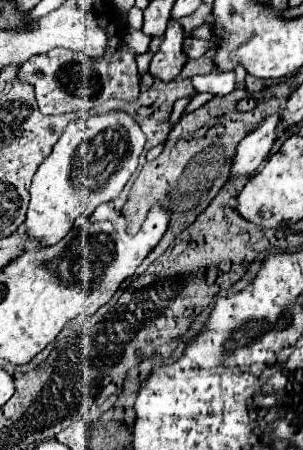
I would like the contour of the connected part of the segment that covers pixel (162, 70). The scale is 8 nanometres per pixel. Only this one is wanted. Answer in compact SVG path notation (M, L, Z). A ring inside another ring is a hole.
M170 21L162 37L160 51L152 57L150 73L162 81L172 81L180 75L188 55L184 53L184 27L178 21Z

